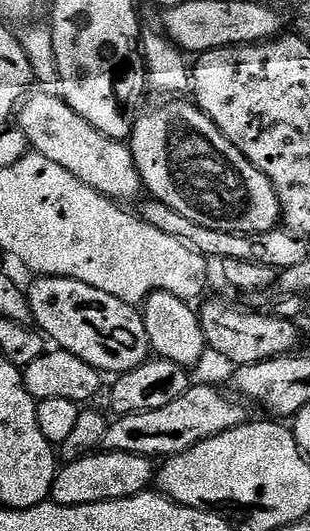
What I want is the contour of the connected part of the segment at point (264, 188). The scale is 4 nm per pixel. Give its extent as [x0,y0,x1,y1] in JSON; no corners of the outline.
[129,99,281,233]

